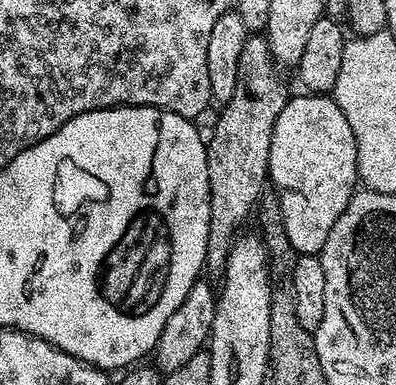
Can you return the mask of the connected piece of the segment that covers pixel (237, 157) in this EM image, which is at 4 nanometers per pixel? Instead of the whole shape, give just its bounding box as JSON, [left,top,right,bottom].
[205,35,288,273]

